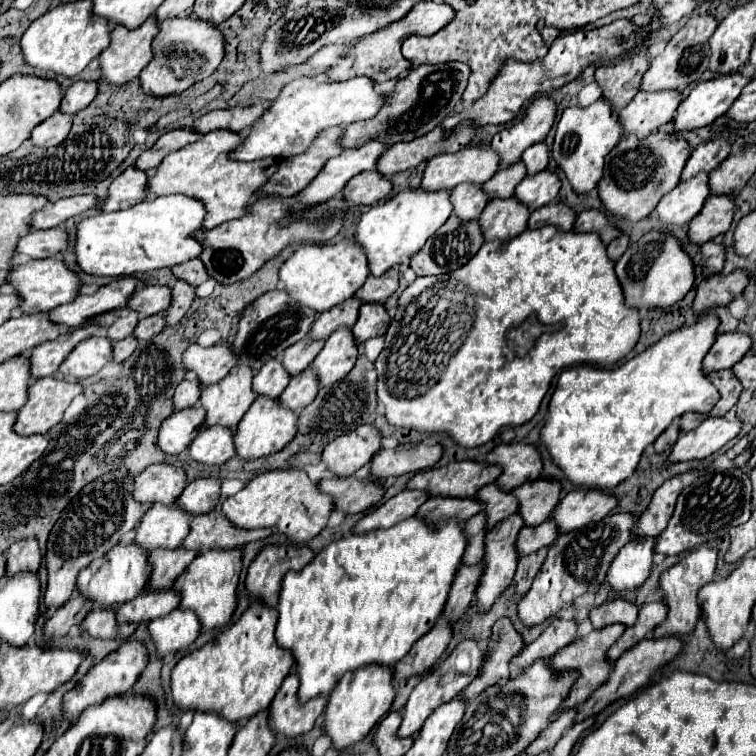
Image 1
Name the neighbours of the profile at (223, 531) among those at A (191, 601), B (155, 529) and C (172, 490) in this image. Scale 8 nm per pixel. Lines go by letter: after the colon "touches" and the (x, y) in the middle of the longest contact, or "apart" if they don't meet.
A: touches (220, 548)
B: touches (189, 531)
C: apart

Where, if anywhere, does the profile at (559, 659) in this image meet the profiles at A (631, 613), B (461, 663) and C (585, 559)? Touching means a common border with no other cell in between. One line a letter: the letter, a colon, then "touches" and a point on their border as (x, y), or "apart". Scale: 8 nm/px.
A: touches (611, 624)
B: apart
C: apart

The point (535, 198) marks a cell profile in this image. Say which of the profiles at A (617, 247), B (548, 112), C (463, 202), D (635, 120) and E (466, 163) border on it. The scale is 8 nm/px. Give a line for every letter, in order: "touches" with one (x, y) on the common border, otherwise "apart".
A: apart
B: apart
C: apart
D: apart
E: apart

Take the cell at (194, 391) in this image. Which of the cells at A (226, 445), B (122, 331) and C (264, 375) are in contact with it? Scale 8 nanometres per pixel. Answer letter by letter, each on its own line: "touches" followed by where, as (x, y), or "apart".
A: apart
B: apart
C: apart

